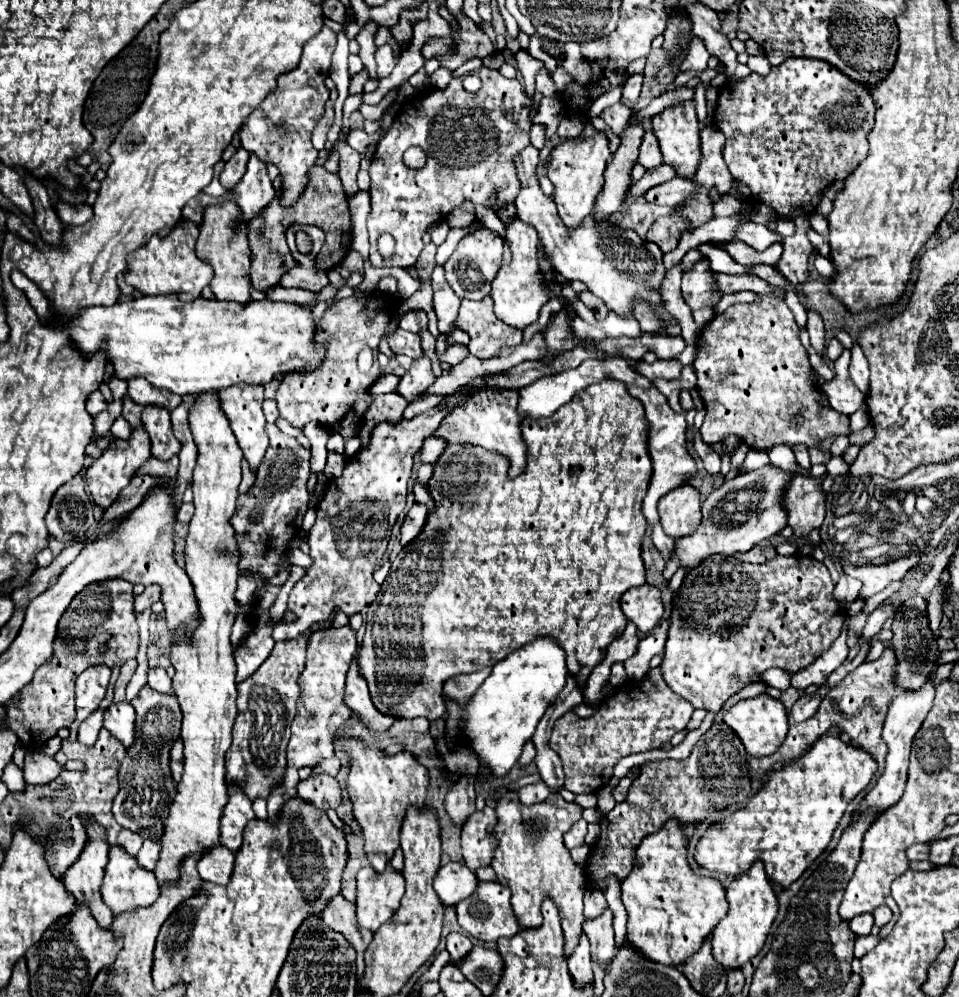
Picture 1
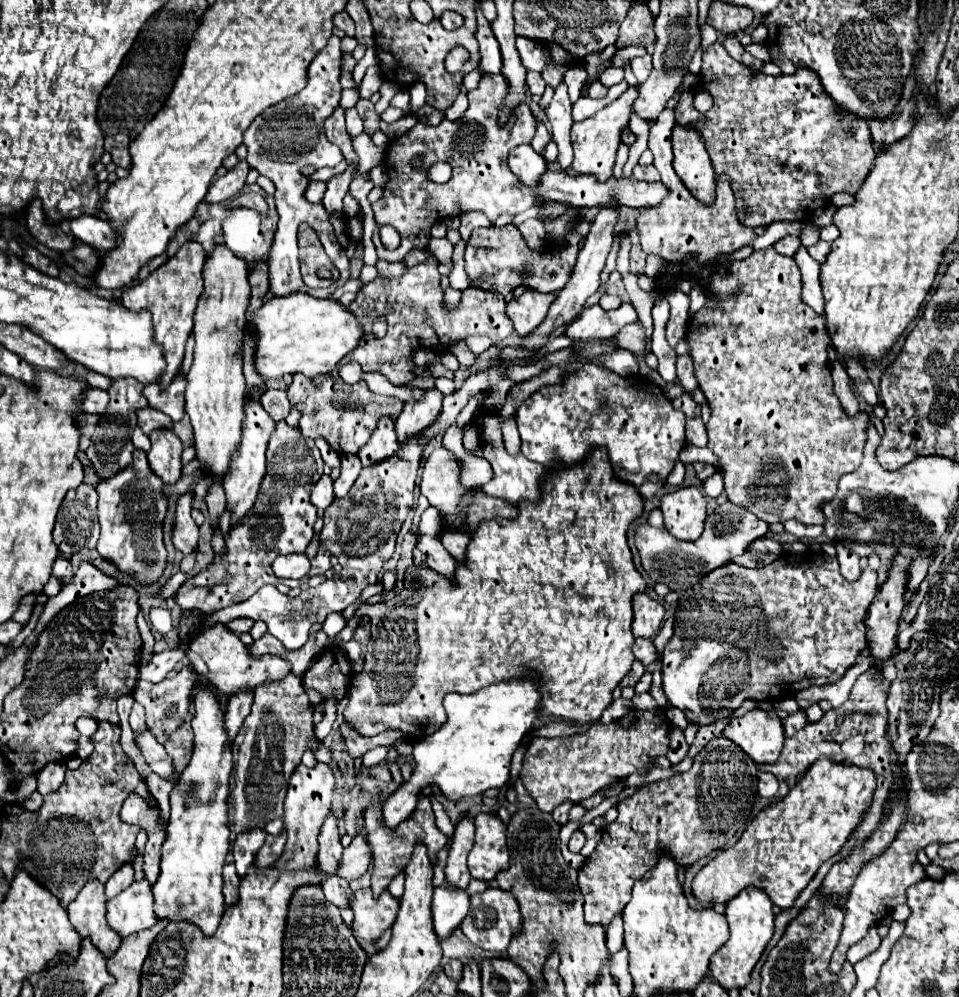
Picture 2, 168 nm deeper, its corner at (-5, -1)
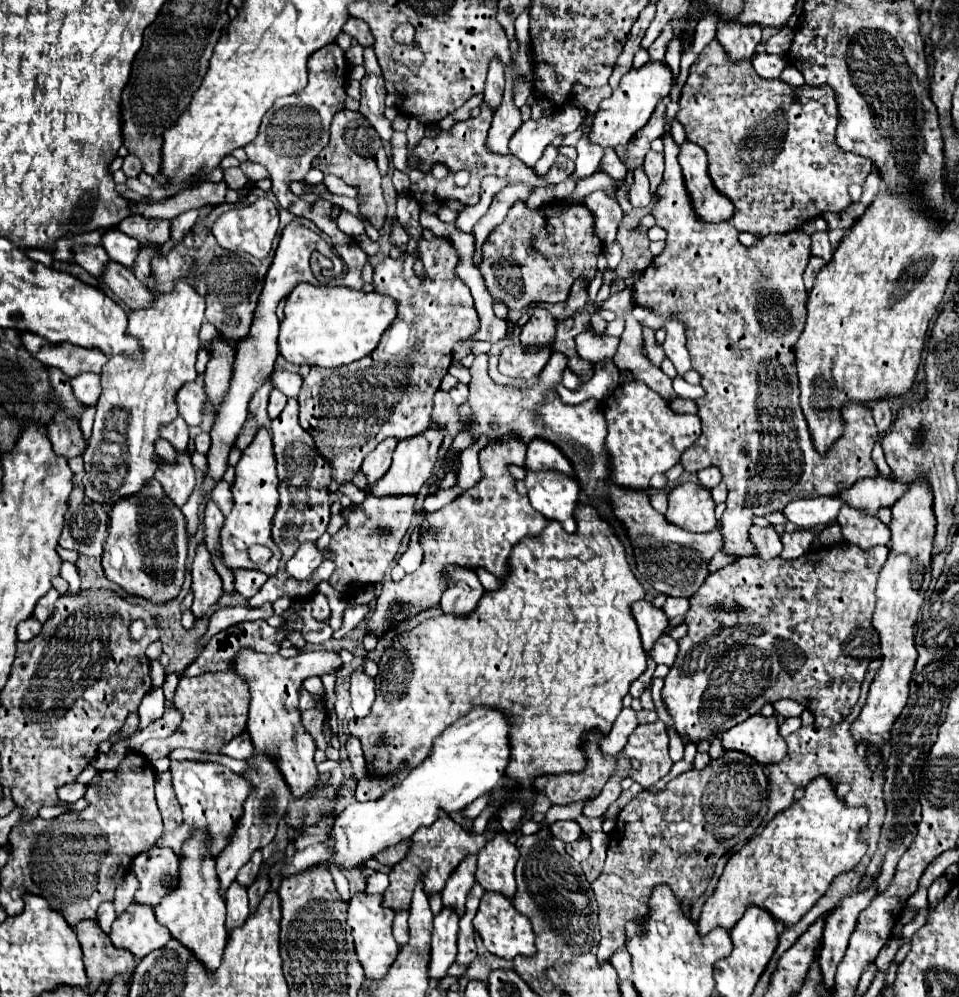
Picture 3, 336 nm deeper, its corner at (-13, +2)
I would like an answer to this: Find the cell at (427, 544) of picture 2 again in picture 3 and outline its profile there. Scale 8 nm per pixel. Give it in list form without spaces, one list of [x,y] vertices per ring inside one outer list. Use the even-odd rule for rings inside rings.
[[[447,566],[447,574],[449,582],[455,584],[455,588],[447,588],[443,592],[441,610],[445,614],[471,614],[477,608],[481,594],[485,594],[477,574],[459,566]]]

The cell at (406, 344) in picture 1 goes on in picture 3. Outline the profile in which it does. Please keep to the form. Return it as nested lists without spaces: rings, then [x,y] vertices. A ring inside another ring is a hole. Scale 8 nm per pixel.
[[[457,383],[449,392],[452,400],[461,405],[467,400],[469,389],[468,386],[463,383]]]

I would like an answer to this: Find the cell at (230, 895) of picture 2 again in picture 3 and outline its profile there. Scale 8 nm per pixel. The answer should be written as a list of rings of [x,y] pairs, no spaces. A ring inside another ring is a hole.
[[[237,882],[231,884],[231,888],[227,890],[227,934],[231,934],[231,930],[241,928],[245,924],[249,916],[249,906],[247,906],[247,888],[239,886]]]

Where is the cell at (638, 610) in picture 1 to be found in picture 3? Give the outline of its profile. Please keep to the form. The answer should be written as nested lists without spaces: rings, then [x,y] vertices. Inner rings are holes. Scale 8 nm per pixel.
[[[647,600],[635,602],[631,606],[631,612],[639,626],[643,648],[645,648],[645,652],[649,652],[653,648],[653,644],[657,642],[657,638],[663,634],[663,630],[669,626],[669,620],[661,608],[651,606]]]

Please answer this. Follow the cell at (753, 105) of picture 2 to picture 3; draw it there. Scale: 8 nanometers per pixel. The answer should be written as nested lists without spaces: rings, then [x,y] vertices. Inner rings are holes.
[[[717,40],[709,42],[691,64],[675,118],[685,128],[685,138],[707,152],[713,186],[735,206],[733,226],[755,236],[791,232],[823,212],[843,212],[851,204],[849,186],[863,184],[873,170],[869,158],[849,154],[835,144],[839,114],[829,86],[795,88],[781,80],[765,80],[755,72],[751,62],[729,62]]]

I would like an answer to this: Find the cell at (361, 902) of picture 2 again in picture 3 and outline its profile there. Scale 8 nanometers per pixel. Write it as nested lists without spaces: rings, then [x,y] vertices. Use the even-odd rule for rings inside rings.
[[[355,894],[355,898],[349,902],[349,914],[347,914],[347,924],[351,926],[351,934],[355,940],[355,950],[357,950],[357,960],[363,966],[365,978],[367,980],[381,980],[385,978],[389,966],[395,962],[399,954],[399,944],[395,942],[391,934],[391,922],[395,918],[395,912],[383,906],[383,896],[381,894]]]

